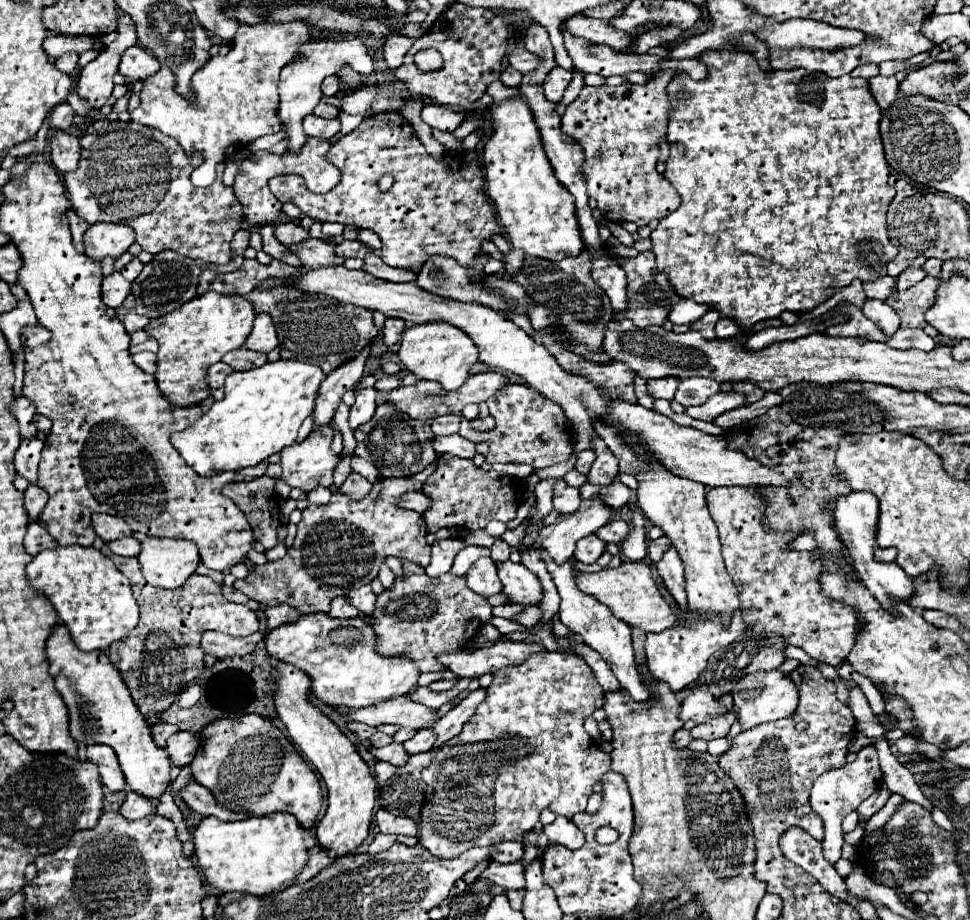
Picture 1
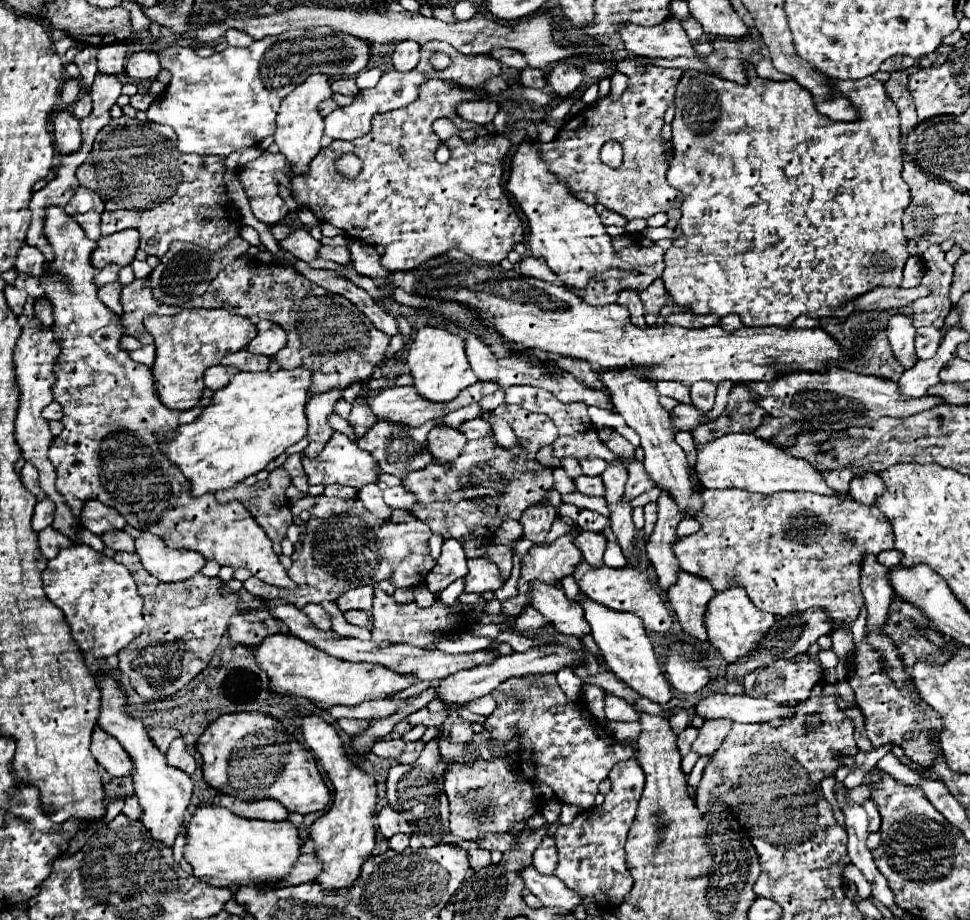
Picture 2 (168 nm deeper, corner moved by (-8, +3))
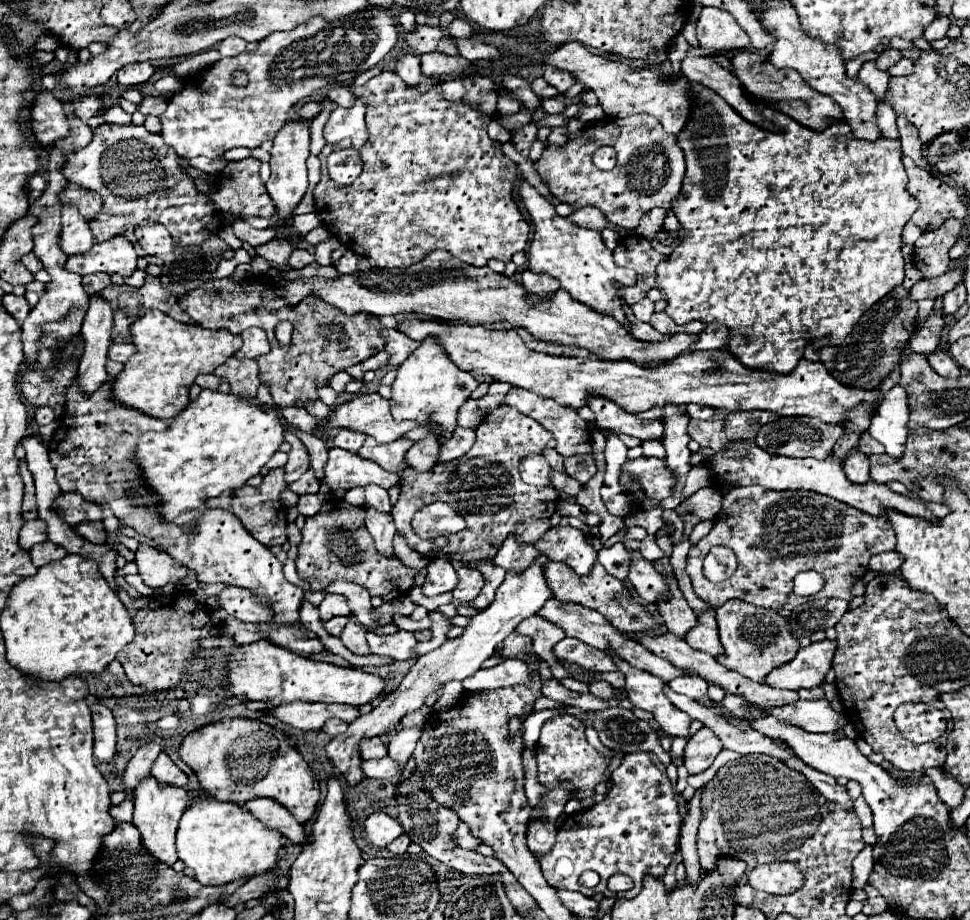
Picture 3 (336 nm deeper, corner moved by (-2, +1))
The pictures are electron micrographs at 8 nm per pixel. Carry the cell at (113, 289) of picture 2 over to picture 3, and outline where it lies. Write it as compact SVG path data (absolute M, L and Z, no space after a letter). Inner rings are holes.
M92 296L82 326L86 346L78 366L78 386L88 396L90 392L94 392L94 388L100 388L108 380L108 372L104 366L108 360L108 346L112 344L112 324L114 318L108 302L98 296Z

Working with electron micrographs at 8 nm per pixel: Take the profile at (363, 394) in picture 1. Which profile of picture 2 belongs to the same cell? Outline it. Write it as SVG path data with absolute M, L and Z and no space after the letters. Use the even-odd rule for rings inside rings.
M360 400L360 402L356 402L356 404L352 406L352 414L350 414L348 424L354 428L354 432L356 432L358 438L364 436L366 430L372 428L376 422L378 422L378 420L376 420L376 416L372 414L372 410L370 410L370 406L368 406L366 400Z

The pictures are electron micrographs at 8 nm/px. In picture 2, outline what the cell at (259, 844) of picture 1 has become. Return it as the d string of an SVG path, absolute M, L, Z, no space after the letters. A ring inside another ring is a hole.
M204 806L194 812L186 826L184 856L192 864L196 878L222 888L274 886L288 878L300 858L300 830L290 822L248 820L222 806Z

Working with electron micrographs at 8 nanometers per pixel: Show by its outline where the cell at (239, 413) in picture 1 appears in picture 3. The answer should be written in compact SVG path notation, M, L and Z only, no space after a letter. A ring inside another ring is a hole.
M202 390L198 398L192 400L164 432L146 432L140 436L134 450L134 460L138 462L144 484L158 496L160 518L186 526L200 516L208 498L220 496L224 490L240 488L248 478L256 476L282 442L284 426L274 410L256 404L256 400L242 400L234 394Z

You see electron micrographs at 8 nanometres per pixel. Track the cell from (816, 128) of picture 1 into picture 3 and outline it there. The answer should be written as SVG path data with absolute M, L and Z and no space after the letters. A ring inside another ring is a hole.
M694 96L692 118L688 120L686 128L678 136L678 142L686 154L686 176L684 176L684 184L682 184L678 198L672 202L672 212L676 214L682 226L682 242L674 248L670 258L658 266L656 282L668 302L666 314L676 324L686 324L692 320L700 320L704 324L720 322L730 330L728 350L746 368L790 374L796 368L798 360L804 356L806 344L813 342L816 350L824 346L842 345L844 338L858 324L860 316L872 304L876 304L882 296L886 296L894 286L902 284L904 280L904 258L900 252L902 228L910 220L910 216L916 212L918 200L910 196L904 188L908 182L908 176L902 166L900 140L886 140L886 138L878 138L876 142L858 140L852 136L846 122L834 122L828 130L816 132L816 130L804 128L796 120L768 106L762 106L762 114L768 120L774 120L778 126L782 126L782 130L770 132L770 130L758 128L756 124L750 124L742 116L738 116L726 102L720 102L716 98L698 100L698 96Z

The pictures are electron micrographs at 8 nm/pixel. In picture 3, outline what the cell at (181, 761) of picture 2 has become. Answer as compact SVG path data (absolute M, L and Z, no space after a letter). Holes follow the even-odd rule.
M160 752L160 756L152 764L152 776L158 780L160 786L180 786L182 788L188 782L186 774L164 752Z

